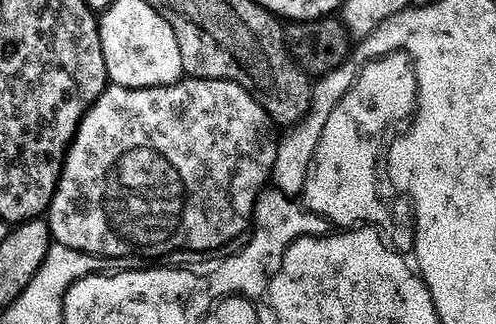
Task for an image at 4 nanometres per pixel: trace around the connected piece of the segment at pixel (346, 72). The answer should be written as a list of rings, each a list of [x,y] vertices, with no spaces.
[[[345,65],[336,68],[335,71],[323,78],[318,84],[314,84],[310,98],[310,112],[321,113],[321,117],[307,117],[303,123],[299,124],[291,133],[289,141],[282,142],[279,149],[278,165],[274,171],[273,183],[276,190],[295,199],[304,196],[308,191],[309,180],[312,179],[314,157],[317,157],[321,146],[321,139],[325,133],[325,125],[329,123],[329,116],[333,115],[334,109],[345,99],[352,90],[353,77],[351,71]]]

